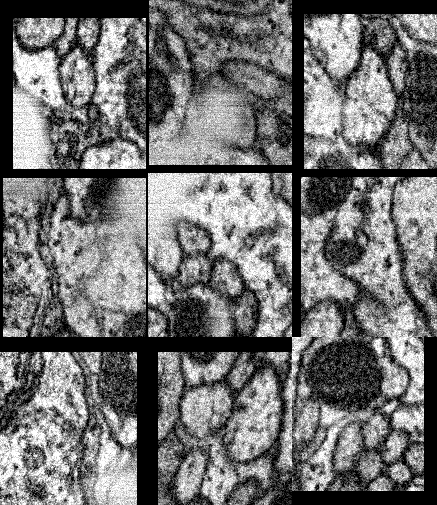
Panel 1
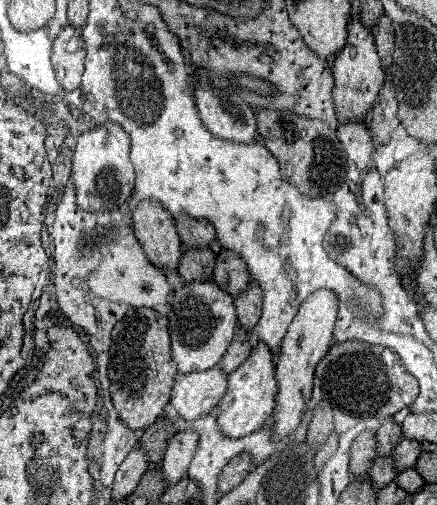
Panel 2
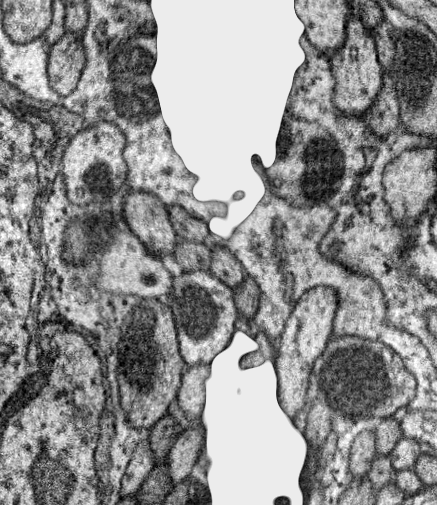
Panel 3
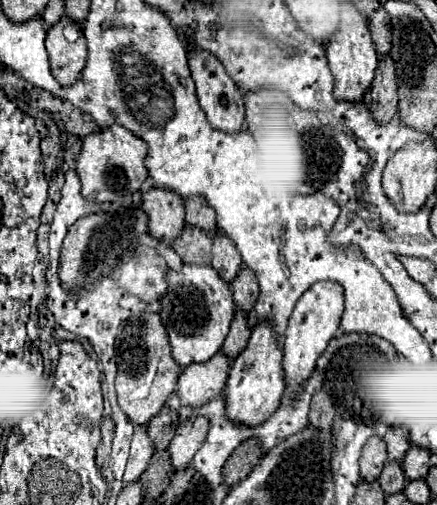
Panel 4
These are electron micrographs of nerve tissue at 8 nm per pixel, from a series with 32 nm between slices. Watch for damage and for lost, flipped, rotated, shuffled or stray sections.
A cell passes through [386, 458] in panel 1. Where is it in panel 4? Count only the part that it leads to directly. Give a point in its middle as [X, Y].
[417, 463]

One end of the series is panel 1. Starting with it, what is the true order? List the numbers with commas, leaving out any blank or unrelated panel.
1, 2, 3, 4

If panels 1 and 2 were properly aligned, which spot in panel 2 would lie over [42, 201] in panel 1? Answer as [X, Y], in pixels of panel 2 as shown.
[48, 195]

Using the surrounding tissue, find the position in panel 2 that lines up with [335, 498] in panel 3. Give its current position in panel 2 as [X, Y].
[338, 492]

